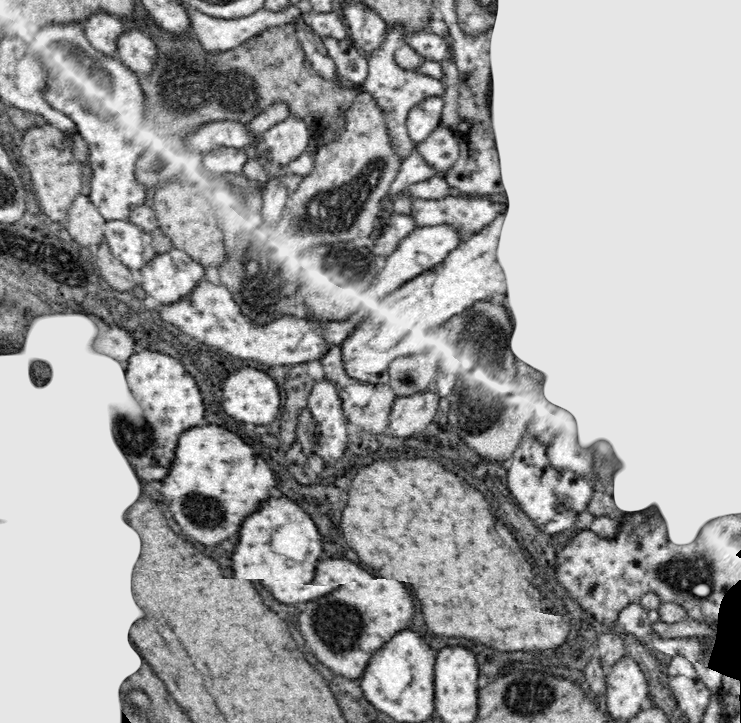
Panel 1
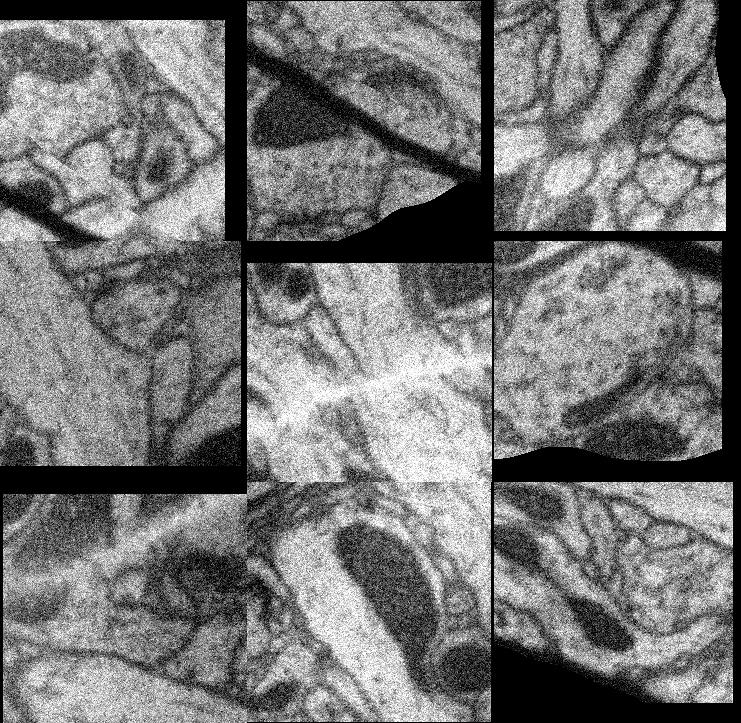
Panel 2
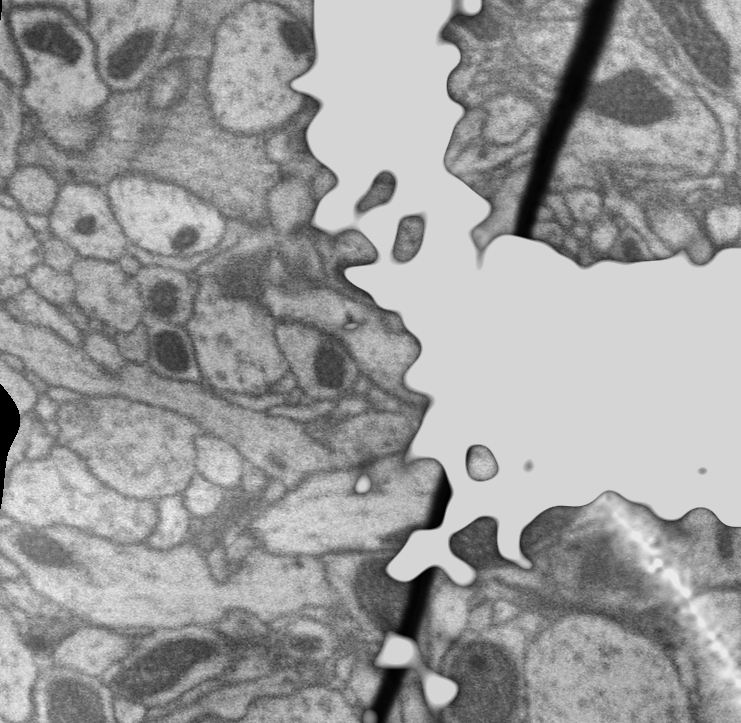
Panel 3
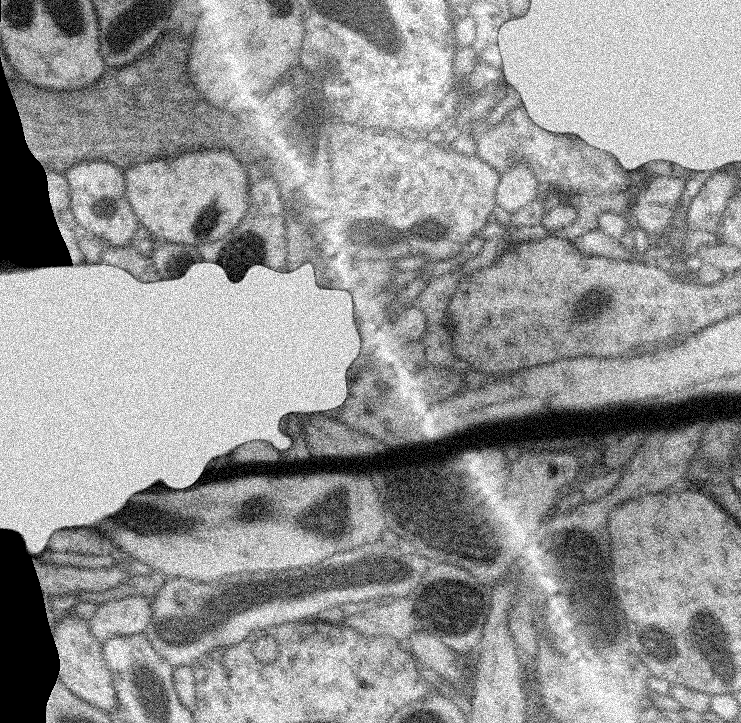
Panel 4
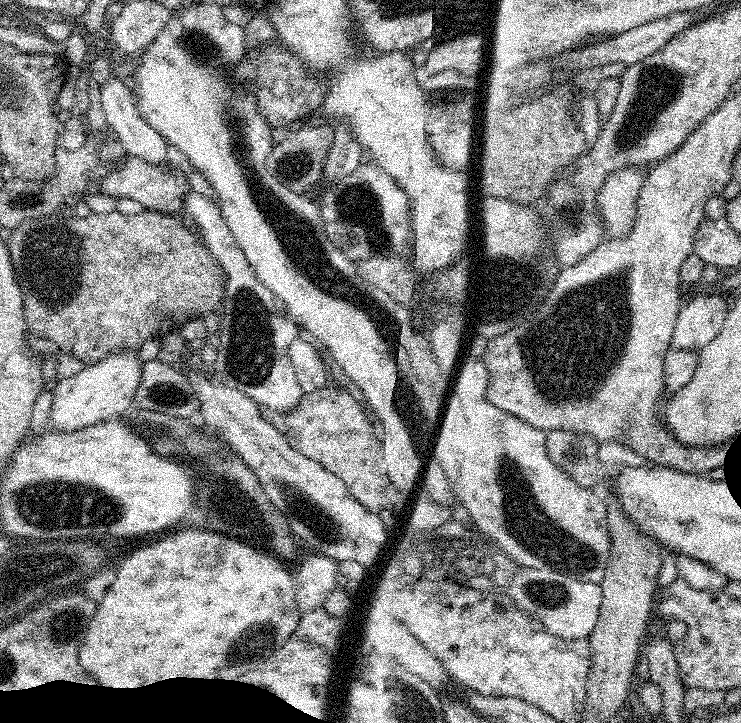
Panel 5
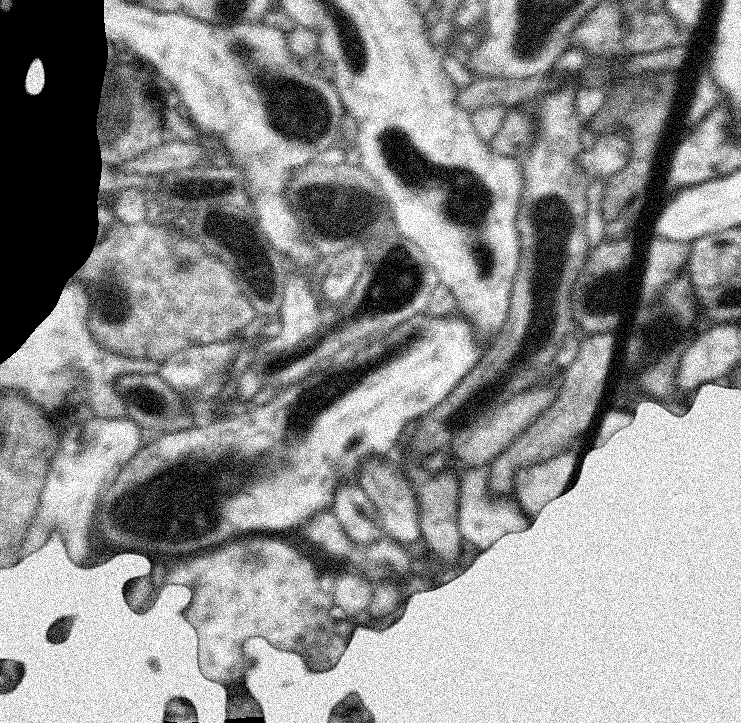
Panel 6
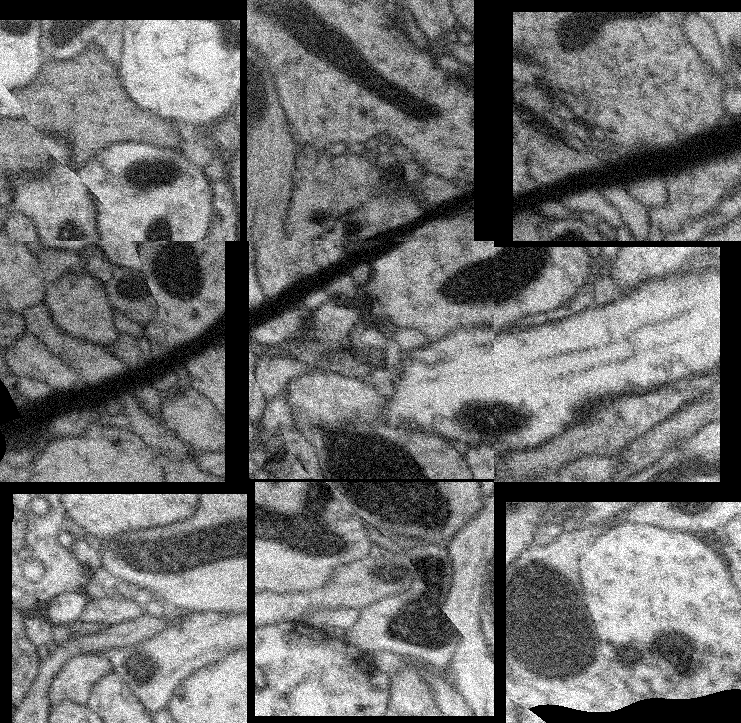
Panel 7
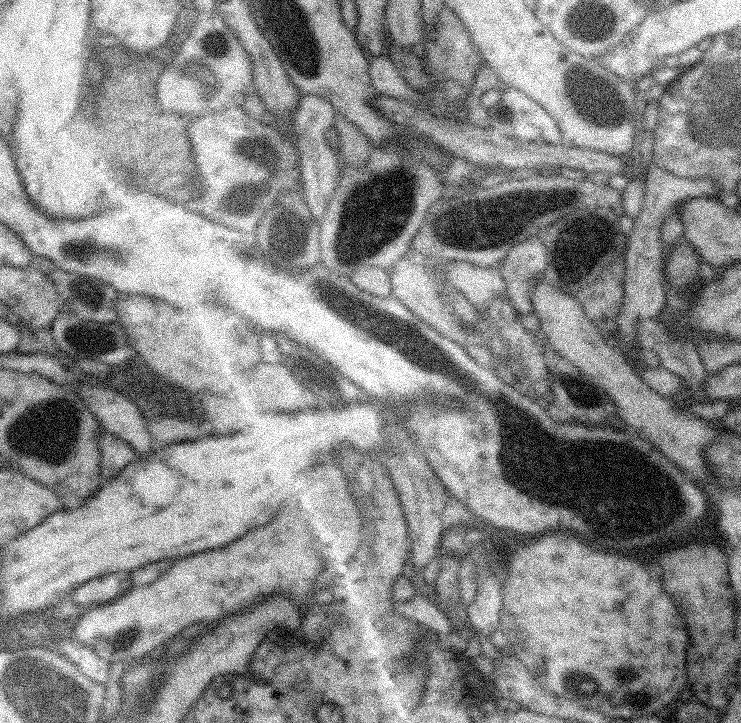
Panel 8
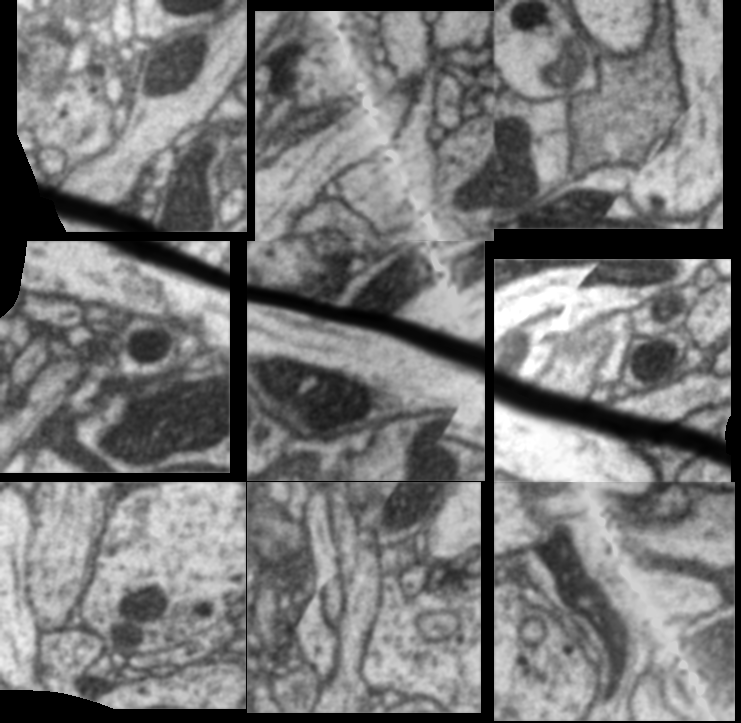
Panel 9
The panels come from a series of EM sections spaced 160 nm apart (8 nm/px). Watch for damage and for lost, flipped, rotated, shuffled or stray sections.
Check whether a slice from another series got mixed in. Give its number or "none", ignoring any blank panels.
1

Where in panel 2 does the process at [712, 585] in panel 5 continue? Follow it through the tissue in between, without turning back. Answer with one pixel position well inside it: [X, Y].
[625, 517]

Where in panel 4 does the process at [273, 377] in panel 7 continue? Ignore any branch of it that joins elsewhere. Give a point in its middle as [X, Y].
[246, 520]

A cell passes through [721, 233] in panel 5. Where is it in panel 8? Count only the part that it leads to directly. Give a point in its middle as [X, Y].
[31, 293]

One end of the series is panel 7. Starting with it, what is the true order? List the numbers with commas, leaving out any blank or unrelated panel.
7, 4, 3, 9, 8, 6, 2, 5

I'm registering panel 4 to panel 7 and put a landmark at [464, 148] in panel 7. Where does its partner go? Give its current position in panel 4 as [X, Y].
[527, 149]

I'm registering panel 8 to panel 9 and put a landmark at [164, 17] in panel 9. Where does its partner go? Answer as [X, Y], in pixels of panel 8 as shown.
[611, 51]

